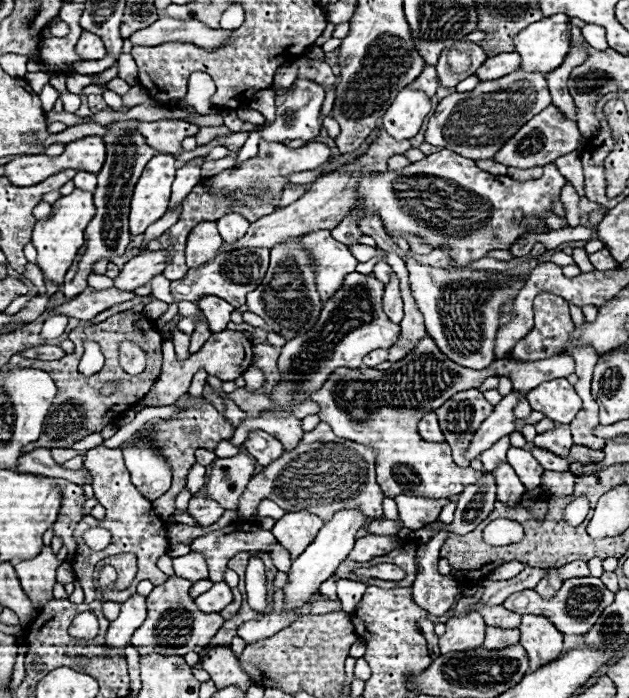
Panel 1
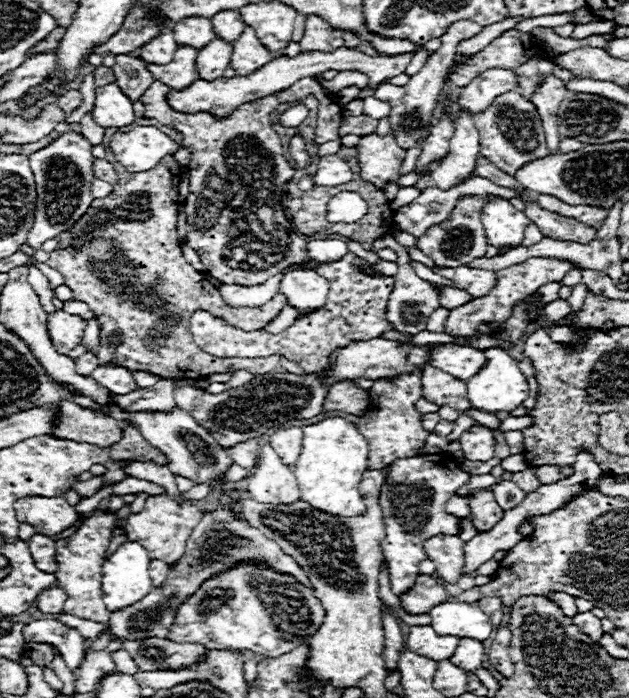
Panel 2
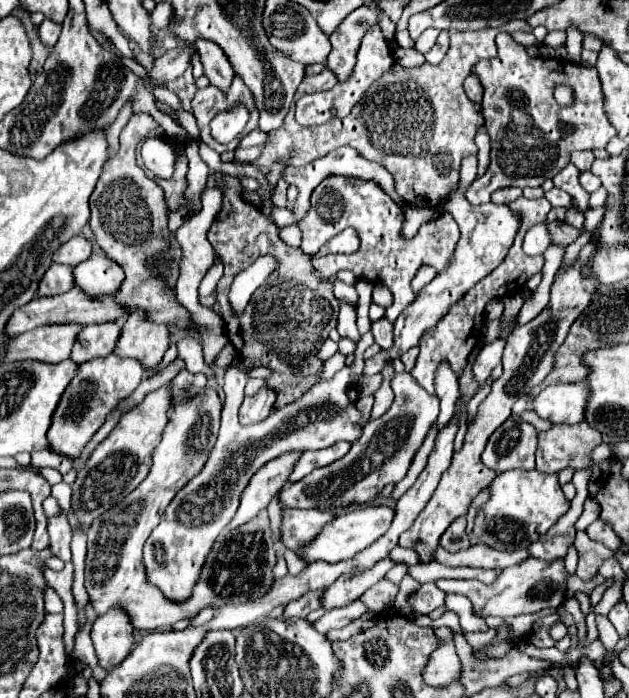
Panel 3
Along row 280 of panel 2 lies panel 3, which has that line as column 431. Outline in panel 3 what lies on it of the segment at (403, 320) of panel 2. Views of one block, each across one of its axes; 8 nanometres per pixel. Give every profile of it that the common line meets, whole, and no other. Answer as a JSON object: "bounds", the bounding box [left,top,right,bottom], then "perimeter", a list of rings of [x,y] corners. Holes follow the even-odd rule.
{"bounds":[280,372,440,510],"perimeter":[[[408,372],[396,374],[396,378],[392,380],[392,390],[396,394],[396,400],[390,410],[382,418],[364,426],[362,436],[352,444],[350,452],[344,458],[328,464],[326,468],[316,468],[300,482],[284,488],[280,492],[282,506],[330,510],[346,502],[368,502],[376,498],[378,490],[382,490],[386,484],[396,484],[406,476],[414,454],[420,450],[422,438],[438,418],[440,400],[436,396],[424,396],[422,386],[412,382]]]}

